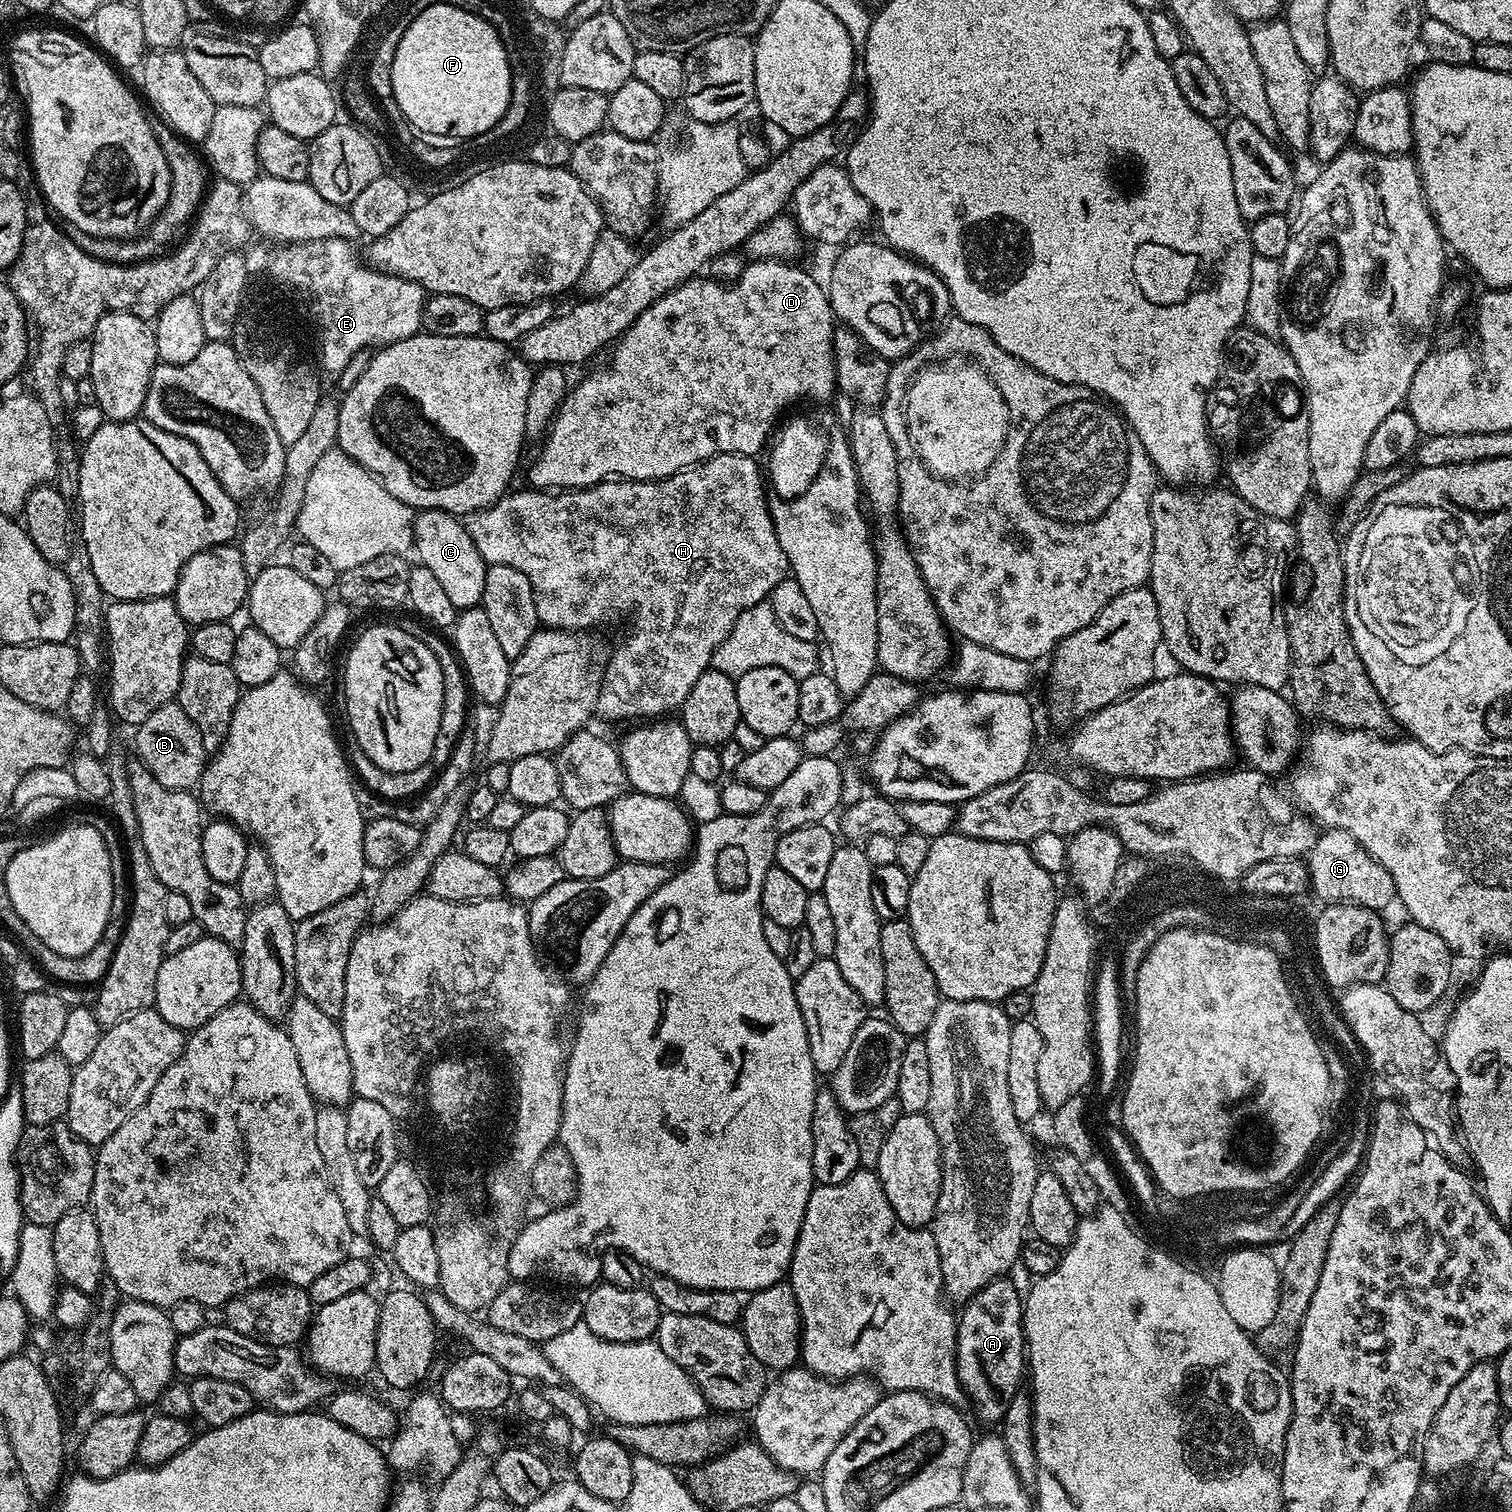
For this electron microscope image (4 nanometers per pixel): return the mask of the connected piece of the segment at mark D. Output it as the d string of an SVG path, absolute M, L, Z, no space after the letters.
M752 260L745 263L744 273L733 284L722 284L719 280L711 278L693 278L678 285L665 296L659 297L615 341L608 364L594 369L589 376L582 377L577 384L575 381L569 387L567 396L552 417L552 423L548 425L548 431L542 440L544 445L541 446L536 461L528 468L528 480L532 483L529 485L536 490L567 490L588 488L591 484L599 484L601 480L613 478L661 480L673 476L675 472L681 472L683 468L689 468L691 464L699 464L700 461L723 452L740 452L743 456L756 456L763 450L764 443L765 448L769 443L773 435L772 423L776 419L781 419L780 412L786 411L791 404L796 404L799 400L830 399L832 392L837 391L836 371L832 361L832 307L825 285L821 281L819 284L810 273L803 272L802 269L795 268L796 266L795 263L782 260Z

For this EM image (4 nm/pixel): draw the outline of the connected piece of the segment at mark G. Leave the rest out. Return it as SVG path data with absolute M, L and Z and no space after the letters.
M1341 828L1327 829L1321 833L1306 856L1311 891L1325 903L1358 904L1364 908L1385 911L1395 901L1396 886L1393 876L1377 863L1354 838Z

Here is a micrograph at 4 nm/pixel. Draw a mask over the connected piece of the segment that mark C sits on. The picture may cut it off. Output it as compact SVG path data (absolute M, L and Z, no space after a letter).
M425 508L417 511L412 525L412 538L414 541L414 552L420 555L419 563L438 582L442 582L442 591L450 597L450 602L454 602L457 610L477 607L483 598L483 586L486 585L486 574L489 565L485 564L482 554L478 554L478 546L474 546L474 538L464 529L463 523L451 512L444 512L441 508Z

